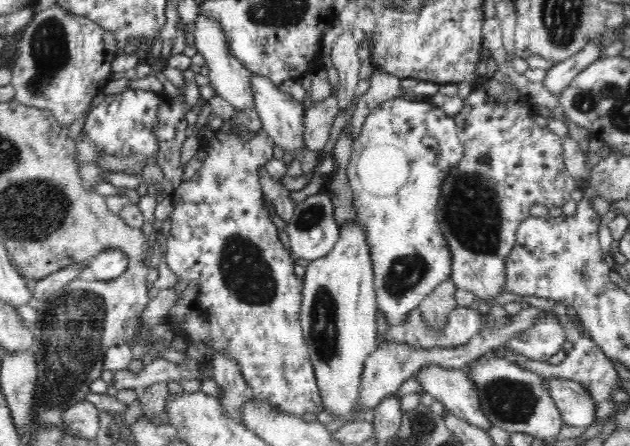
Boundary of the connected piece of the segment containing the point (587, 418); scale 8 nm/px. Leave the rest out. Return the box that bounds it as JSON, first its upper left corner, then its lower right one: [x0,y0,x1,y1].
[544,379,595,429]

